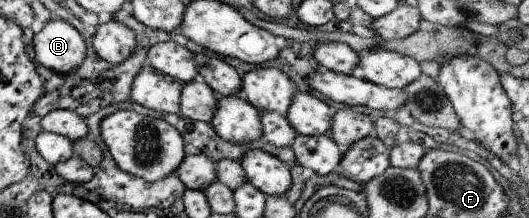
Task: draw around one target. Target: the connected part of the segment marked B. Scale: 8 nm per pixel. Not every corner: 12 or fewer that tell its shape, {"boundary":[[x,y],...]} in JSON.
{"boundary":[[63,19],[33,37],[37,60],[62,75],[84,61],[87,43]]}

